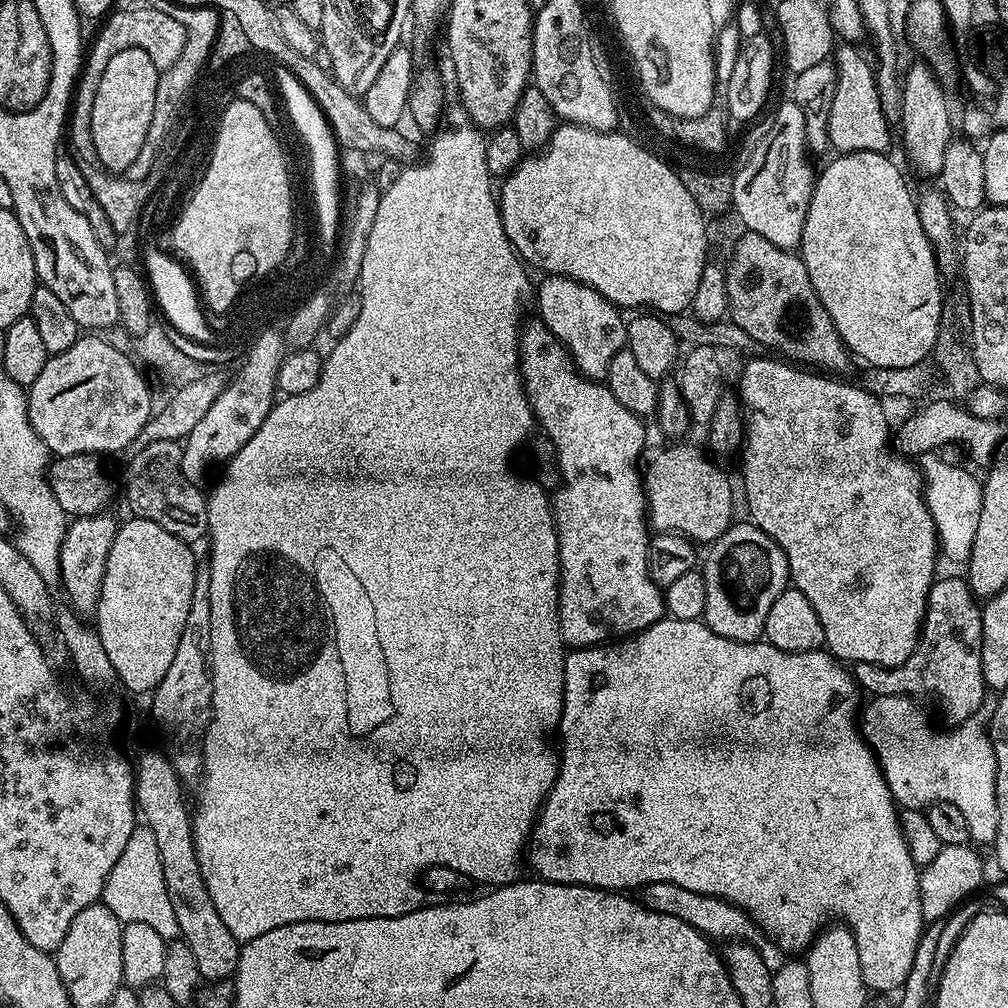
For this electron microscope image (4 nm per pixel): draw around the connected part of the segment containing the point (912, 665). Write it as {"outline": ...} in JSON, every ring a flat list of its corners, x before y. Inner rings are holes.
{"outline":[[963,575,937,579,928,591,928,605,924,607,924,622,920,630,920,640,914,654,893,668,879,668,876,664,852,664,850,671,859,687,864,688,873,697,877,696,937,696,941,700,940,708,949,720,949,725,959,726,981,711,980,700,986,693,982,678,982,618,981,605,973,595,967,579]]}

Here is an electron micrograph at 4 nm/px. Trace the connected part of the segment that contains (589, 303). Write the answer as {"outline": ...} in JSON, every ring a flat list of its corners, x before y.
{"outline":[[545,275,543,279,534,288,536,308,540,311,539,323,548,327,554,338,558,338,558,342,572,357,573,364,588,379,603,381,610,366,610,358,614,358,614,354,628,342,625,313,611,304,605,296,598,294,598,290,568,276]]}

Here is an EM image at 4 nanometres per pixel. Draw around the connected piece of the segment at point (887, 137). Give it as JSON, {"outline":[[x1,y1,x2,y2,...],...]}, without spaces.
{"outline":[[844,42,835,49,836,85,834,98,828,108,828,142,837,153,883,152,887,153,888,143,894,140,894,132,886,114,882,114,882,102,878,102,876,73,873,65,859,52,857,45]]}

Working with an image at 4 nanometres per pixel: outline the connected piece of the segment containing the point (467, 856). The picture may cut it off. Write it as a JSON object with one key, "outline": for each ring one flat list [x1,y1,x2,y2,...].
{"outline":[[455,106,455,107,456,107,456,108,452,108,452,107,449,107,449,108,448,108,448,109,447,109,447,112,446,112,446,120,447,120,447,123,448,123,448,120,449,120,449,122,450,122,450,123,452,123,452,124,453,124,453,128,447,128,447,126,444,126,444,127,441,127,441,128,440,128,440,129,439,129,439,131,437,131,437,132,436,132,436,133,435,133,435,135,433,135,433,136,432,136,432,137,431,137,431,140,432,140,432,139,433,139,433,140,432,140,432,145,430,145,430,146,429,146,429,148,426,148,426,156,429,156,429,160,428,160,428,161,426,161,426,160,427,160,427,159,425,159,425,160,424,160,424,161,423,161,423,162,417,162,417,163,415,163,415,164,413,164,413,165,411,165,411,166,408,166,408,167,405,167,405,168,404,168,404,169,403,169,403,172,402,172,402,174,401,174,401,177,400,177,400,178,398,178,398,182,396,182,396,183,395,183,395,184,394,184,394,186,392,186,392,187,391,187,391,188,389,188,389,189,388,189,388,190,386,190,386,191,385,191,385,192,384,192,384,193,382,193,382,195,381,195,381,198,380,198,380,205,379,205,379,206,378,206,378,214,377,214,377,217,376,217,376,218,375,218,375,219,374,219,374,226,372,226,372,227,371,227,371,231,370,231,370,236,369,236,369,240,368,240,368,241,367,241,367,242,366,242,366,248,365,248,365,257,364,257,364,258,362,258,362,268,361,268,361,274,360,274,360,278,359,278,359,281,358,281,358,293,359,293,359,294,360,294,360,296,361,296,361,302,362,302,362,310,360,310,360,311,359,311,359,315,358,315,358,320,357,320,357,321,356,321,356,322,354,322,354,326,350,326,350,330,349,330,349,331,348,331,348,332,347,332,347,333,346,333,346,335,345,335,345,336,343,336,343,337,341,337,341,338,340,338,340,339,337,339,337,340,336,340,336,341,335,341,335,343,333,343,333,344,332,344,332,345,334,345,334,346,333,346,333,348,332,348,332,353,330,353,330,354,329,354,329,353,327,353,327,355,325,355,325,356,324,356,324,365,323,365,323,366,322,366,322,374,321,374,321,375,320,375,320,376,319,376,319,378,317,378,317,380,316,380,316,385,315,385,315,386,313,386,313,387,311,387,311,389,310,389,310,390,306,390,306,394,294,394,294,395,293,395,293,396,284,396,284,397,283,397,283,398,280,398,280,399,277,399,277,400,276,400,276,401,275,401,275,403,273,403,273,405,272,405,272,409,271,409,271,410,270,410,270,412,269,412,269,413,268,413,268,414,266,414,266,418,265,418,265,419,264,419,264,421,263,421,263,422,262,422,262,424,261,424,261,425,260,425,260,426,258,426,258,430,257,430,257,431,256,431,256,432,255,432,255,434,254,434,254,435,252,435,252,437,251,437,251,438,250,438,250,442,246,442,246,446,242,446,242,450,238,450,238,451,237,451,237,452,236,452,236,453,235,453,235,454,233,454,233,455,232,455,232,456,231,456,231,457,229,457,229,459,228,459,228,460,227,460,227,461,226,461,226,463,225,463,225,464,224,464,224,465,223,465,223,468,222,468,222,471,224,471,224,473,222,473,222,474,221,474,221,476,220,476,220,481,218,481,218,482,217,482,217,484,216,484,216,485,214,485,214,486,213,486,213,488,212,488,212,493,211,493,211,492,210,492,210,491,209,491,209,492,208,492,208,493,207,493,207,496,206,496,206,499,207,499,207,501,208,501,208,536,209,536,209,537,210,537,210,541,211,541,211,540,212,540,212,557,210,557,210,559,209,559,209,560,208,560,208,561,207,561,207,563,208,563,208,565,209,565,209,566,210,566,210,646,209,646,209,647,208,647,208,655,209,655,209,657,210,657,210,671,211,671,211,674,212,674,212,719,211,719,211,720,209,720,209,722,208,722,208,729,207,729,207,730,206,730,206,734,205,734,205,735,204,735,204,771,203,771,203,773,202,773,202,779,201,779,201,780,200,780,200,781,199,781,199,784,200,784,200,783,201,783,201,784,200,784,200,793,198,793,198,794,197,794,197,796,196,796,196,808,195,808,195,804,194,804,194,815,193,815,193,818,192,818,192,837,193,837,193,838,194,838,194,842,195,842,195,843,196,843,196,853,197,853,197,854,198,854,198,862,199,862,199,863,200,863,200,873,201,873,201,874,202,874,202,878,203,878,203,879,204,879,204,881,205,881,205,882,206,882,206,890,210,890,210,898,214,898,214,907,215,907,215,908,217,908,217,909,218,909,218,918,222,918,222,922,226,922,226,930,230,930,230,934,234,934,234,938,235,938,235,939,236,939,236,940,239,940,239,941,241,941,241,942,247,942,247,941,249,941,249,940,253,940,253,939,254,939,254,938,258,938,258,937,259,937,259,936,261,936,261,935,262,935,262,934,266,934,266,933,267,933,267,932,269,932,269,931,270,931,270,930,278,930,278,926,286,926,286,925,287,925,287,924,297,924,297,923,298,923,298,922,310,922,310,921,311,921,311,920,321,920,321,921,322,921,322,922,346,922,346,921,347,921,347,920,365,920,365,919,366,919,366,918,378,918,378,917,379,917,379,916,401,916,401,915,402,915,402,914,410,914,410,913,411,913,411,912,417,912,417,911,418,911,418,909,419,909,419,908,421,908,421,907,422,907,422,905,423,905,423,904,424,904,424,903,425,903,425,900,424,900,424,896,425,896,425,897,426,897,426,892,425,892,425,889,424,889,424,888,423,888,423,887,420,887,420,886,418,886,418,881,419,881,419,880,420,880,420,879,421,879,421,876,422,876,422,874,423,874,423,873,425,873,425,872,427,872,427,871,428,871,428,869,429,869,429,868,433,868,433,867,434,867,434,866,450,866,450,870,458,870,458,874,462,874,462,875,463,875,463,876,465,876,465,877,466,877,466,878,467,878,467,879,468,879,468,880,469,880,469,881,472,881,472,880,481,880,481,882,482,882,482,883,484,883,484,884,488,884,488,885,484,885,484,886,503,886,503,885,506,885,506,884,511,884,511,883,513,883,513,881,515,881,515,880,516,880,516,879,517,879,517,877,519,877,519,876,520,876,520,875,521,875,521,872,520,872,520,864,521,864,521,860,522,860,522,853,523,853,523,852,524,852,524,851,525,851,525,848,526,848,526,845,527,845,527,843,528,843,528,841,529,841,529,839,530,839,530,837,531,837,531,835,532,835,532,825,533,825,533,824,535,824,535,823,536,823,536,818,537,818,537,816,539,816,539,815,540,815,540,808,541,808,541,807,542,807,542,806,543,806,543,804,544,804,544,800,545,800,545,799,546,799,546,798,547,798,547,796,548,796,548,795,549,795,549,794,550,794,550,790,551,790,551,789,552,789,552,787,553,787,553,786,554,786,554,782,555,782,555,781,556,781,556,775,557,775,557,774,558,774,558,770,559,770,559,769,560,769,560,761,559,761,559,759,558,759,558,752,557,752,557,749,556,749,556,748,555,748,555,747,554,747,554,744,553,744,553,748,552,748,552,744,551,744,551,742,550,742,550,741,548,741,548,727,550,727,550,726,551,726,551,724,552,724,552,727,553,727,553,725,555,725,555,724,556,724,556,723,557,723,557,721,559,721,559,718,560,718,560,711,561,711,561,710,562,710,562,706,563,706,563,705,564,705,564,657,565,657,565,655,566,655,566,645,565,645,565,643,564,643,564,639,562,639,562,638,561,638,561,636,560,636,560,559,559,559,559,558,558,558,558,534,557,534,557,533,556,533,556,520,555,520,555,519,554,519,554,518,553,518,553,517,552,517,552,505,551,505,551,503,550,503,550,496,549,496,549,493,548,493,548,492,547,492,547,491,546,491,546,489,544,489,544,487,543,487,543,486,541,486,541,485,540,485,540,483,538,483,538,481,537,481,537,480,533,480,533,479,531,479,531,478,529,478,529,477,528,477,528,476,527,476,527,475,524,475,524,476,525,476,525,477,524,477,524,476,519,476,519,474,518,474,518,473,516,473,516,472,515,472,515,470,514,470,514,469,512,469,512,468,511,468,511,466,510,466,510,465,508,465,508,455,510,455,510,454,511,454,511,452,512,452,512,451,514,451,514,450,515,450,515,448,516,448,516,447,518,447,518,446,519,446,519,444,520,444,520,443,522,443,522,442,523,442,523,440,524,440,524,439,526,439,526,438,527,438,527,436,528,436,528,435,530,435,530,434,531,434,531,432,532,432,532,428,533,428,533,429,534,429,534,417,533,417,533,414,532,414,532,407,531,407,531,406,530,406,530,402,529,402,529,401,528,401,528,396,527,396,527,395,526,395,526,394,525,394,525,393,524,393,524,380,523,380,523,378,521,378,521,376,520,376,520,334,521,334,521,331,522,331,522,319,521,319,521,320,520,320,520,311,522,311,522,310,523,310,523,308,524,308,524,299,526,299,526,298,527,298,527,296,528,296,528,299,529,299,529,296,530,296,530,293,531,293,531,292,532,292,532,291,533,291,533,288,534,288,534,284,533,284,533,281,531,281,531,282,530,282,530,281,528,281,528,272,529,272,529,269,528,269,528,268,527,268,527,267,526,267,526,265,525,265,525,263,524,263,524,261,523,261,523,260,521,260,521,259,520,259,520,257,519,257,519,256,517,256,517,255,516,255,516,250,515,250,515,248,513,248,513,246,512,246,512,244,511,244,511,243,510,243,510,241,509,241,509,240,508,240,508,239,507,239,507,238,506,238,506,230,505,230,505,229,504,229,504,227,503,227,503,226,502,226,502,222,501,222,501,221,500,221,500,205,499,205,499,203,498,203,498,200,497,200,497,197,496,197,496,196,495,196,495,195,494,195,494,192,493,192,493,188,494,188,494,180,493,180,493,177,491,177,491,176,489,176,489,175,488,175,488,167,487,167,487,166,486,166,486,162,485,162,485,161,484,161,484,159,485,159,485,158,486,158,486,146,485,146,485,145,484,145,484,141,485,141,485,139,486,139,486,136,485,136,485,133,484,133,484,132,483,132,483,131,481,131,481,129,479,129,479,128,477,128,477,127,476,127,476,125,475,125,475,124,473,124,473,123,471,123,471,122,470,122,470,121,469,121,469,118,468,118,468,114,467,114,467,112,465,112,465,111,464,111,464,109,463,109,463,107,460,107,460,106]]}

